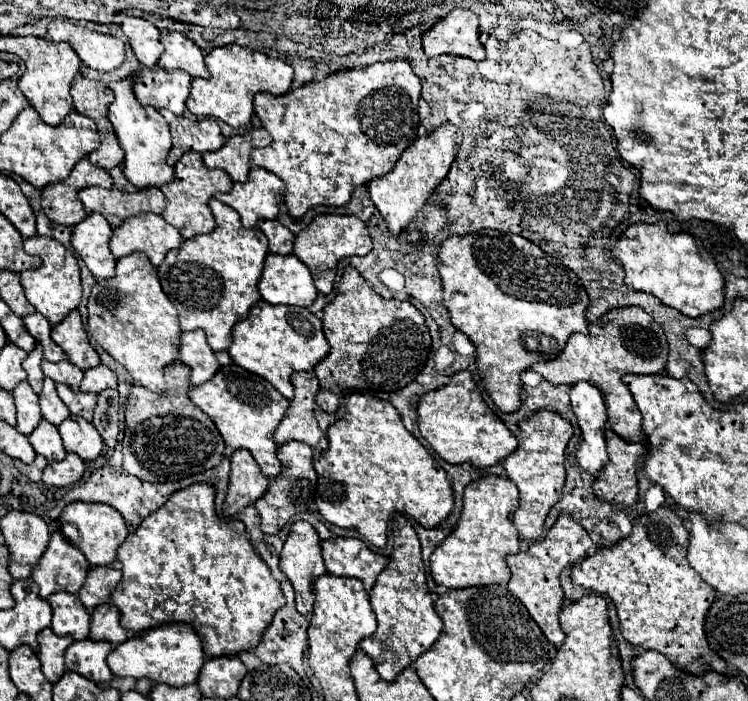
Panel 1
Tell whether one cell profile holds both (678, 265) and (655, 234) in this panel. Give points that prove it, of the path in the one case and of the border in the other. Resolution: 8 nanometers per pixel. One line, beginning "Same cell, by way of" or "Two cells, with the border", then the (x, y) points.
Same cell, by way of (666, 250)

